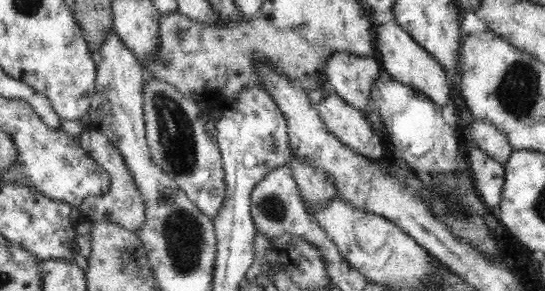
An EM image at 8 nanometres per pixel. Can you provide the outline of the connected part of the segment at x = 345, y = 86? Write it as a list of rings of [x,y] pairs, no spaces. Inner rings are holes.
[[[342,51],[332,53],[324,65],[329,88],[363,113],[374,109],[370,101],[371,87],[381,70],[377,56],[359,57]]]

